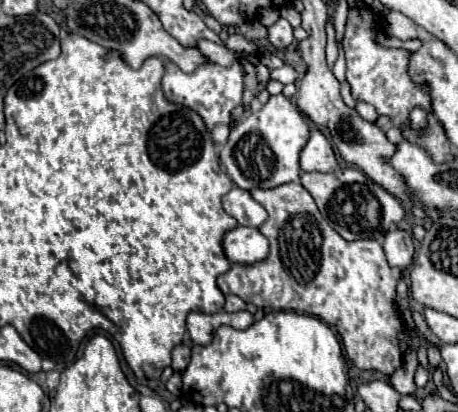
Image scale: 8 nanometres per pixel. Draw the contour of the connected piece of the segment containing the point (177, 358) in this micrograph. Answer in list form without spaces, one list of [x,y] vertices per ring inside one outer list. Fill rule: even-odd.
[[[178,345],[174,351],[172,351],[172,369],[176,373],[182,373],[190,363],[190,347],[186,345]]]

